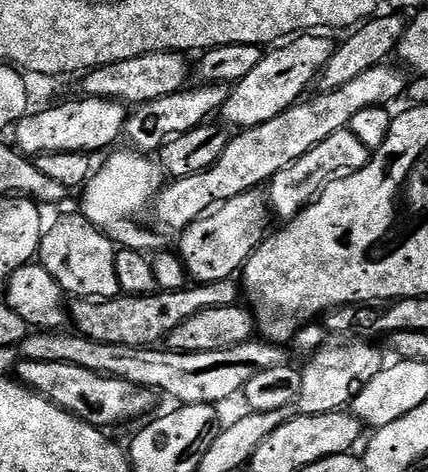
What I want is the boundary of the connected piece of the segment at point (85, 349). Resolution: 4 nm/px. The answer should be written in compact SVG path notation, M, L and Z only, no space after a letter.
M32 331L24 340L22 346L23 360L37 361L38 363L74 363L74 367L86 367L86 371L100 373L104 377L117 377L126 383L145 385L157 394L165 393L173 397L180 405L210 405L220 407L223 401L228 401L232 396L243 394L246 383L254 379L262 371L270 371L274 367L282 367L289 364L287 348L276 343L269 343L263 339L253 339L235 345L222 351L206 351L205 353L175 353L167 347L153 347L151 349L139 349L138 347L126 347L122 343L98 343L89 337L81 337L75 332L69 331Z

